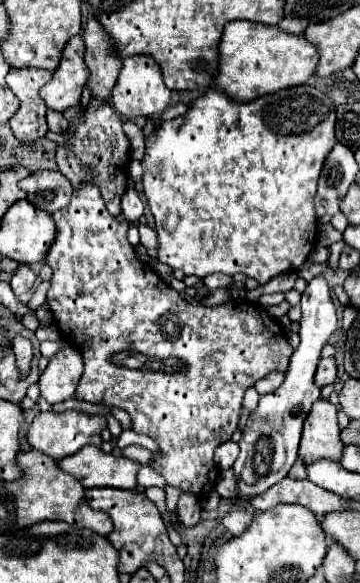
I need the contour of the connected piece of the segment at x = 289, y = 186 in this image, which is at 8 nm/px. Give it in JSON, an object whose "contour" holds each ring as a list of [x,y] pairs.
{"contour":[[[309,84],[293,86],[293,88],[279,90],[275,94],[261,96],[251,102],[235,102],[223,90],[209,88],[203,96],[199,96],[189,106],[189,110],[183,116],[161,122],[159,128],[145,138],[145,156],[141,160],[143,170],[145,170],[143,192],[145,192],[151,212],[155,216],[155,232],[157,232],[157,242],[159,242],[157,260],[163,264],[169,264],[175,270],[181,270],[185,276],[193,274],[197,278],[205,278],[215,272],[229,274],[229,276],[243,272],[243,274],[259,280],[259,284],[267,284],[277,274],[297,270],[307,260],[307,256],[313,250],[315,240],[317,240],[317,216],[315,216],[313,198],[315,198],[315,190],[317,190],[319,172],[323,168],[323,160],[327,158],[327,154],[331,152],[335,142],[337,142],[337,138],[335,138],[335,104],[329,100],[327,94],[323,94],[315,86],[309,86]]]}

